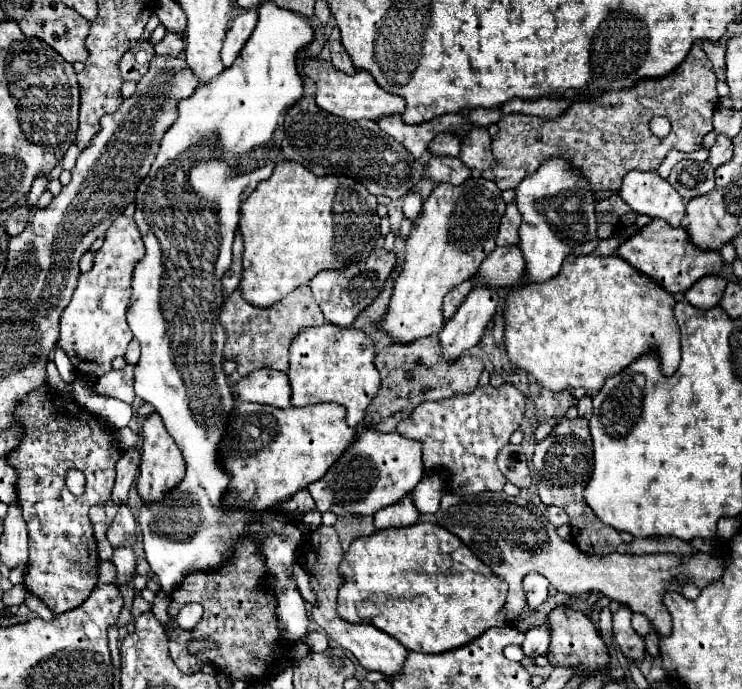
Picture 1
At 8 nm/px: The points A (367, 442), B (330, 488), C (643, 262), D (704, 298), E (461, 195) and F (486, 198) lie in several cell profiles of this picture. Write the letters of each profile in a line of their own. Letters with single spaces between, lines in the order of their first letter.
A B
C
D
E F

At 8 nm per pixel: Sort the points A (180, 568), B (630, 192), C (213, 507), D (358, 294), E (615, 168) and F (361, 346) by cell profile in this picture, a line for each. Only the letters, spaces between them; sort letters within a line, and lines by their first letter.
A C
B
D
E
F

